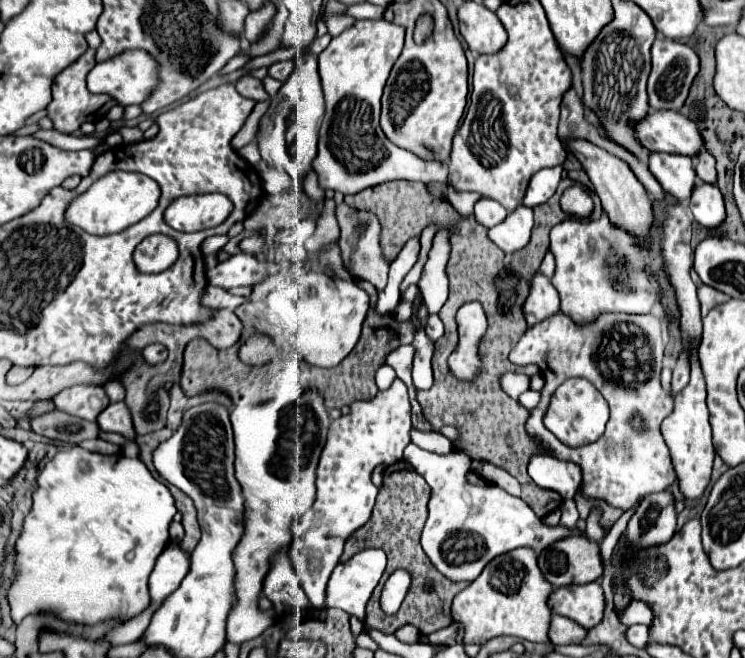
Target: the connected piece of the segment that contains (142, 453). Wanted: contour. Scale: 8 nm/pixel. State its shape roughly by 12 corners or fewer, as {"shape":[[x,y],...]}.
{"shape":[[165,426],[153,434],[137,436],[139,458],[153,470],[151,454],[173,430]]}

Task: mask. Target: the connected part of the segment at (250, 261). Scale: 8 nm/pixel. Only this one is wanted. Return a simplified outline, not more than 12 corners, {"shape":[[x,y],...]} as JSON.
{"shape":[[233,254],[207,272],[223,290],[261,282],[269,264]]}

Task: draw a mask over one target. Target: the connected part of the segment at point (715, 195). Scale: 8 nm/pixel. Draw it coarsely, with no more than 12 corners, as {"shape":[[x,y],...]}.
{"shape":[[697,184],[691,212],[705,228],[727,218],[721,190]]}

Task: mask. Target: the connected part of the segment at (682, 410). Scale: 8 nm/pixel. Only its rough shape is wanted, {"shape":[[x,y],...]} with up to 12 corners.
{"shape":[[691,356],[691,380],[673,400],[661,434],[681,494],[697,500],[711,480],[705,380]]}

